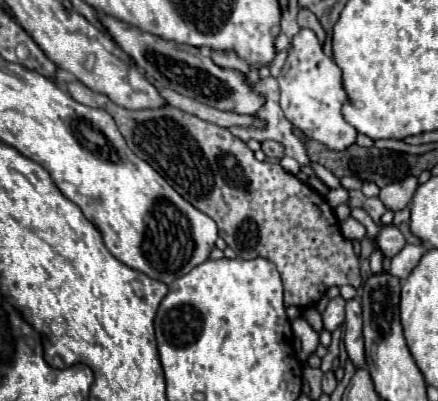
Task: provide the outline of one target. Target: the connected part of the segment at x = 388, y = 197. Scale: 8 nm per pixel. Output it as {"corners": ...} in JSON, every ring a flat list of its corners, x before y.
{"corners":[[407,176,407,178,401,180,401,182,387,184,387,186,381,190,379,198,383,200,383,204,385,204,389,210,397,212,397,210,405,208,405,206,411,202,417,186,419,186,419,180,417,180,415,176]]}

